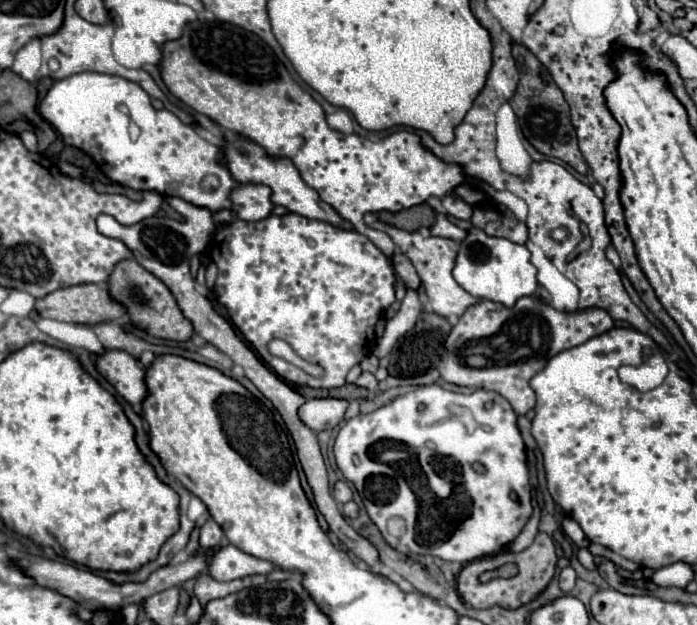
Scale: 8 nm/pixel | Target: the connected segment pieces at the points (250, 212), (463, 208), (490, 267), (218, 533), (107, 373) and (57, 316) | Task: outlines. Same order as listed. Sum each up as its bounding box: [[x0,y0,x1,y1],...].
[[230,184,272,220],[442,194,472,220],[454,228,538,308],[200,518,224,548],[94,350,146,404],[36,284,126,326]]

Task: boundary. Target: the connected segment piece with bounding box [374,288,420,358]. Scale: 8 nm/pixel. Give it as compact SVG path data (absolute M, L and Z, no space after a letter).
M406 288L406 296L404 296L398 312L386 322L384 334L382 334L382 338L374 346L374 356L384 358L392 350L392 346L396 344L396 340L400 336L404 336L416 324L418 316L420 316L418 294L412 288Z

